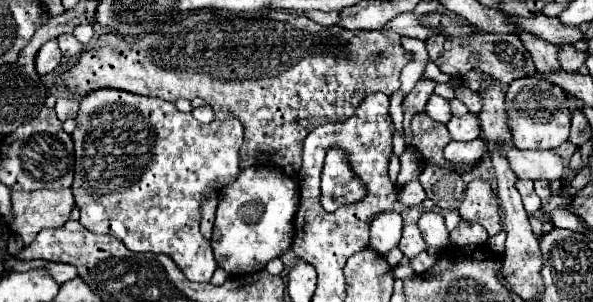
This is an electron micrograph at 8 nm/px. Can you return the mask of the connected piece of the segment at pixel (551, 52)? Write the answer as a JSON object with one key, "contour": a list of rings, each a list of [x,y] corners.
{"contour":[[[516,28],[512,34],[516,34],[520,38],[520,42],[524,44],[524,48],[532,54],[532,60],[536,64],[536,70],[558,70],[560,64],[558,64],[558,48],[554,44],[548,44],[546,40],[526,32],[526,30],[520,30]]]}

